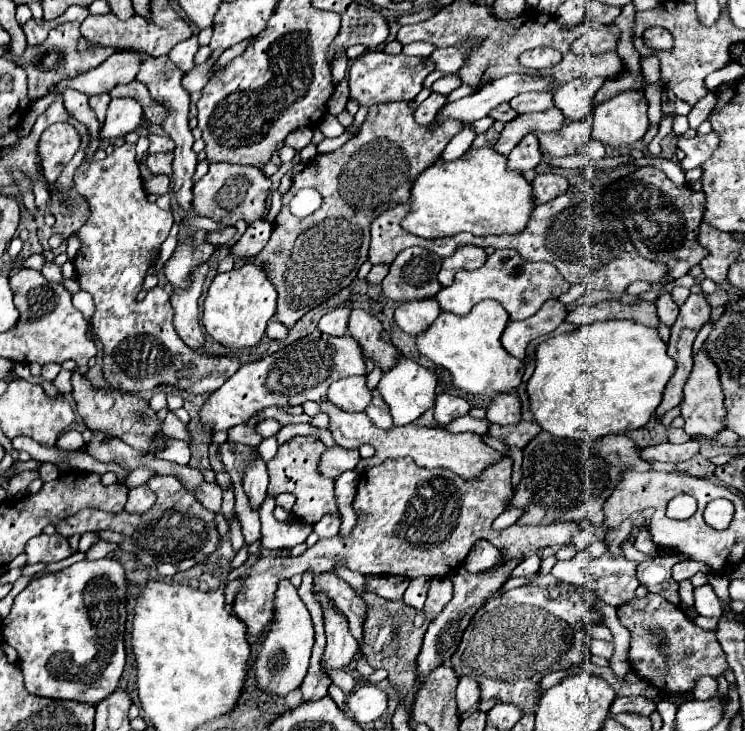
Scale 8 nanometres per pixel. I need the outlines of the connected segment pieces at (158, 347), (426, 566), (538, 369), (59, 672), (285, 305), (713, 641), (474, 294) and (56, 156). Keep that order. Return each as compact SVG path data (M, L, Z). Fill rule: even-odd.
M125 142L105 160L91 162L85 172L77 172L75 190L91 206L91 216L79 230L83 246L75 258L75 278L81 290L89 292L95 302L91 326L105 348L105 382L125 392L147 392L161 384L173 384L193 394L215 392L239 370L241 362L187 348L173 328L173 306L163 288L155 286L143 300L137 298L149 260L155 258L157 248L169 236L173 214L147 202L135 162L135 144Z
M503 456L503 458L499 460L499 464L495 462L495 464L487 466L487 468L483 470L483 474L481 474L479 478L475 478L475 480L463 480L461 476L457 476L455 472L451 472L451 470L447 470L447 468L435 468L435 470L419 468L411 458L385 460L383 464L365 470L365 472L359 476L357 494L355 494L355 498L353 498L353 510L355 510L357 514L361 512L363 518L361 518L361 520L357 518L357 524L353 526L351 534L349 534L347 538L343 538L343 536L321 538L315 546L307 548L307 550L305 550L301 556L297 556L297 558L281 558L281 556L277 556L277 558L271 558L271 556L259 558L251 568L247 568L247 570L239 576L245 584L243 584L243 588L235 594L235 602L233 602L233 612L235 612L235 616L237 616L239 620L245 622L245 626L247 626L247 634L251 634L251 636L259 636L261 630L271 622L271 616L273 616L273 594L275 594L275 590L277 590L277 582L281 582L283 578L291 578L293 574L303 574L303 572L307 572L307 570L311 570L311 572L317 576L317 574L323 574L323 572L333 572L339 564L345 564L345 568L355 570L355 572L361 572L361 574L377 574L377 576L407 576L407 578L417 578L417 576L443 578L443 576L451 574L453 570L457 570L457 568L463 564L463 560L467 558L469 550L473 548L473 544L475 544L477 540L487 540L487 542L491 542L495 548L499 548L499 552L501 552L507 560L509 560L509 558L515 558L515 556L523 556L523 554L527 554L527 556L529 556L529 554L535 554L539 548L545 548L545 546L551 546L551 544L569 544L569 542L571 542L571 534L575 532L575 528L579 528L579 526L575 526L573 522L567 522L567 524L559 524L559 522L557 522L557 524L547 524L547 526L511 526L511 528L505 528L505 530L493 530L493 528L491 528L493 520L495 520L495 518L507 508L507 502L511 500L511 494L513 494L513 486L511 486L511 466L513 466L513 460L511 460L509 456Z
M603 320L587 324L569 334L553 336L539 344L535 352L535 372L527 382L529 408L535 422L555 438L597 440L607 434L643 428L663 400L663 390L675 370L675 360L667 356L667 346L655 328L633 320Z
M111 558L95 562L77 562L57 574L47 574L33 580L17 598L9 616L1 622L3 640L19 654L19 666L25 676L27 692L43 698L75 700L99 704L119 686L125 666L125 570L123 564Z
M383 102L383 104L373 104L369 108L367 120L361 126L359 136L351 138L351 142L343 144L339 150L331 154L317 154L303 172L299 172L293 180L293 186L287 194L281 196L283 208L277 214L273 222L273 234L267 242L267 246L253 258L247 260L237 260L235 268L243 266L245 262L255 264L255 266L265 266L269 264L267 276L271 278L275 290L277 290L277 312L273 320L285 324L291 328L299 318L303 318L311 308L317 308L323 304L331 294L337 294L339 290L347 288L355 276L361 264L367 260L367 250L369 250L369 224L385 210L399 206L409 200L409 188L423 172L423 168L429 168L445 150L447 142L461 130L459 120L445 120L443 124L429 124L421 126L413 118L415 108L409 106L409 102ZM299 188L315 188L323 196L323 204L319 210L315 210L307 218L297 218L289 212L289 200L293 198Z
M659 594L635 598L617 610L621 624L631 632L629 660L631 670L653 688L669 694L693 692L701 676L725 676L729 664L713 630L699 628L681 608L673 606Z
M513 248L495 250L487 256L487 262L477 270L459 270L455 282L443 288L437 296L441 310L449 310L453 314L467 314L477 302L485 298L497 298L497 302L507 310L511 320L523 320L533 316L545 300L559 298L569 290L569 284L563 280L559 270L549 262L527 262Z
M69 122L53 124L41 134L39 152L43 156L43 172L49 184L53 184L65 164L73 158L79 148L79 134Z

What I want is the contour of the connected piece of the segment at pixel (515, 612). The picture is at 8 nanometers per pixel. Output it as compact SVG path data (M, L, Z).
M521 586L497 594L477 612L465 630L451 658L455 672L459 676L471 676L481 684L481 700L499 698L501 702L519 704L525 714L531 714L539 698L539 678L585 660L585 624L589 620L601 622L601 614L585 606L581 592L585 590L577 588L551 600L547 588Z

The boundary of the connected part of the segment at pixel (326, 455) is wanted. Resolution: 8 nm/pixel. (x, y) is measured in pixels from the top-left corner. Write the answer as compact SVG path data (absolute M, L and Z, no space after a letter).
M339 446L327 448L319 460L319 472L331 480L335 480L339 474L347 470L355 470L357 462L361 460L357 450L345 450Z

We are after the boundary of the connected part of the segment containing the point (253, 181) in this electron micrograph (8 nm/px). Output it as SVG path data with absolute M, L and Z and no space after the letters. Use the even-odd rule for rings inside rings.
M211 164L209 166L209 172L199 180L195 182L193 186L193 208L203 214L203 216L209 216L213 218L215 222L219 224L225 224L225 226L235 226L237 220L245 220L247 224L259 220L259 218L265 218L265 200L269 196L269 190L271 190L271 180L263 174L261 168L257 166L233 166L233 164Z

